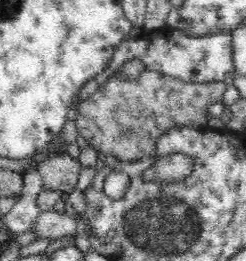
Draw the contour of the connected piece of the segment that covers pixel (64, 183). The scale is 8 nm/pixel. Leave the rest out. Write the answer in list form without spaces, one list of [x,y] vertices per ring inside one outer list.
[[[62,153],[40,163],[36,171],[42,176],[44,186],[58,189],[66,196],[74,191],[82,167],[79,158]]]

